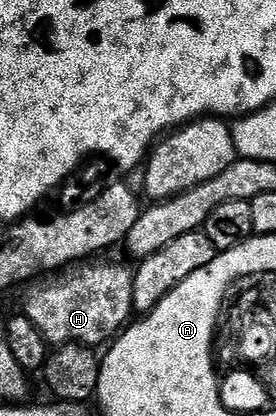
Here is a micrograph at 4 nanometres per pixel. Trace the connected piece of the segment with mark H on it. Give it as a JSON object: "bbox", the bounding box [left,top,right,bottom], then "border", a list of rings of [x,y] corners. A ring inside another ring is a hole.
{"bbox":[23,258,134,346],"border":[[[105,258],[98,259],[96,262],[82,262],[76,266],[70,267],[64,274],[58,275],[56,279],[54,279],[58,279],[54,284],[45,284],[49,282],[34,283],[32,287],[28,289],[30,292],[25,296],[23,315],[27,318],[31,318],[31,322],[35,322],[35,326],[39,326],[39,334],[43,334],[43,338],[51,346],[60,346],[62,344],[83,344],[86,346],[98,346],[97,344],[102,344],[102,346],[108,345],[110,341],[112,341],[114,337],[116,337],[118,333],[130,323],[131,317],[134,315],[133,273],[134,269],[132,267],[128,268],[125,264],[108,264],[108,262],[105,261]]]}

